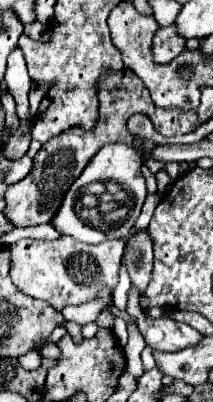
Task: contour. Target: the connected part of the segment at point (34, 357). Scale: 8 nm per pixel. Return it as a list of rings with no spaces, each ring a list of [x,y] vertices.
[[[29,351],[25,355],[17,358],[21,363],[22,367],[27,370],[35,370],[37,369],[42,362],[42,356],[38,351]]]

